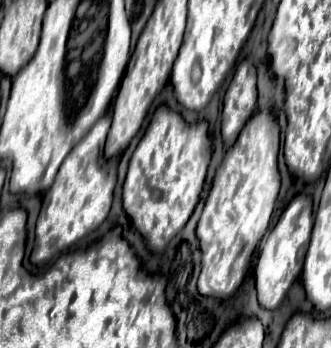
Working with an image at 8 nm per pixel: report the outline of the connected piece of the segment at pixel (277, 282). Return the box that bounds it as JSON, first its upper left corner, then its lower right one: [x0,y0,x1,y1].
[253,194,314,310]

